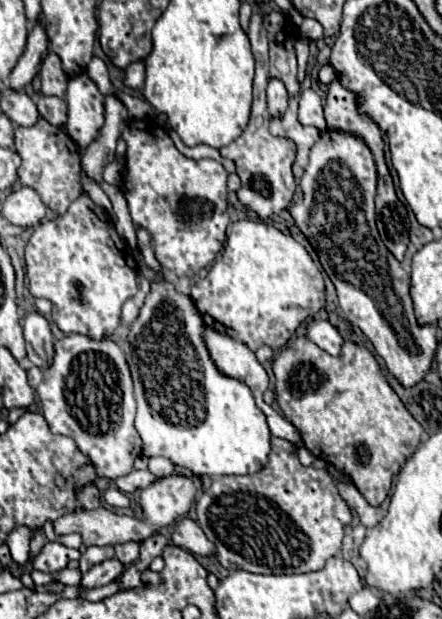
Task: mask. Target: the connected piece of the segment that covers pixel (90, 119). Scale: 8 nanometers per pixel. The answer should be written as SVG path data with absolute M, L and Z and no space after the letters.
M88 74L70 78L66 90L68 104L68 124L66 130L70 138L86 148L104 124L104 96Z

